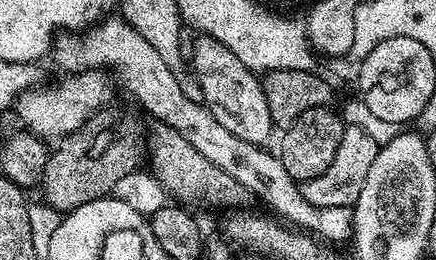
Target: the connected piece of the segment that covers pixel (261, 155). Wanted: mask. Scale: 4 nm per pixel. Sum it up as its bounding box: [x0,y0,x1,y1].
[49,16,354,244]

